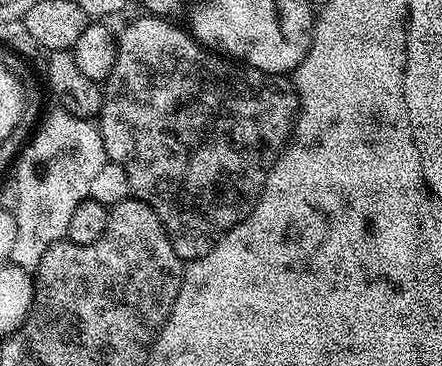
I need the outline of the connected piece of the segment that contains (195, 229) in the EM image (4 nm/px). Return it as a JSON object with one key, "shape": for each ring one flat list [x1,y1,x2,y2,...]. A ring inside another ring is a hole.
{"shape":[[143,17,134,19,124,31,119,31,114,68,110,72,107,82,102,86,104,103,98,115,98,125,104,153,107,161,118,164,127,172,132,189,131,197,136,198,139,202,145,202,156,213,168,234,168,239,172,241,172,247,177,256,181,260,201,258,204,254,210,253,217,238,238,225,260,199,260,193,266,184,266,176,277,158,280,157,280,152,291,135,292,124,296,120,298,109,296,87,291,77,282,74,267,74,261,70,255,70,253,66,237,64,219,53,209,52,192,37,187,29,179,30,174,23,168,22,172,20,167,17]]}

